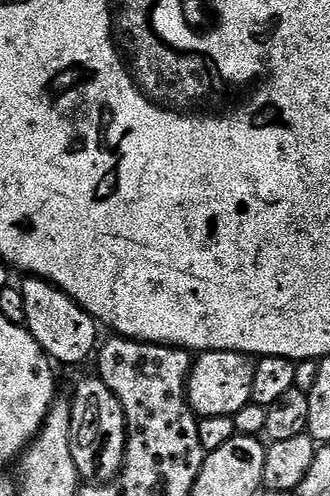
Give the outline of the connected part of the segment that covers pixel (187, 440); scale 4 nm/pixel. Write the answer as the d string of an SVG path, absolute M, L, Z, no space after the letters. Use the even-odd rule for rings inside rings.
M111 338L103 340L98 351L98 378L122 405L128 434L124 455L205 455L200 419L188 400L193 352L141 339Z

